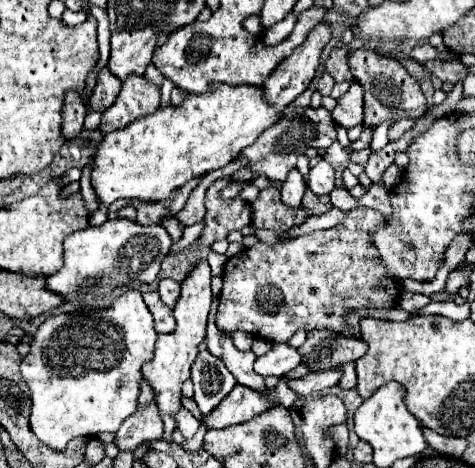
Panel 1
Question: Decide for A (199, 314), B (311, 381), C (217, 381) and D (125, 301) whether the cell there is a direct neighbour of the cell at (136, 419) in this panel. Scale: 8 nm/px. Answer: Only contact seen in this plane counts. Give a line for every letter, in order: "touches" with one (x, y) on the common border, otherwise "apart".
A: touches (157, 408)
B: apart
C: apart
D: touches (125, 419)

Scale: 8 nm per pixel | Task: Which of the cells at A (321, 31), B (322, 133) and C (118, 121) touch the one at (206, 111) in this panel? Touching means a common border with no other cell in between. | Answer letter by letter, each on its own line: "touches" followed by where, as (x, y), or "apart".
A: touches (271, 102)
B: touches (273, 124)
C: touches (131, 122)

